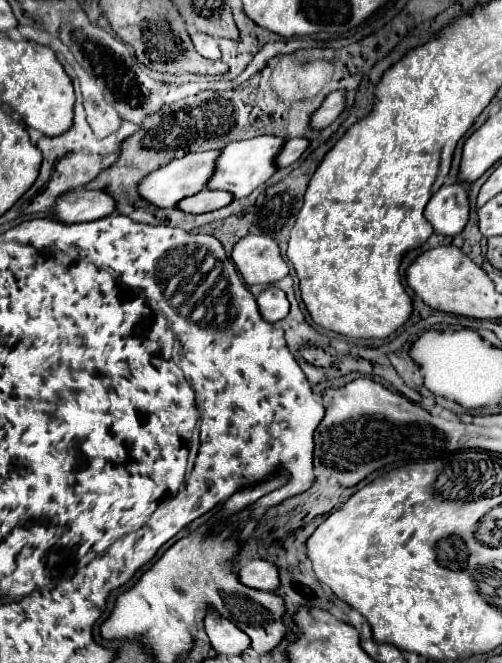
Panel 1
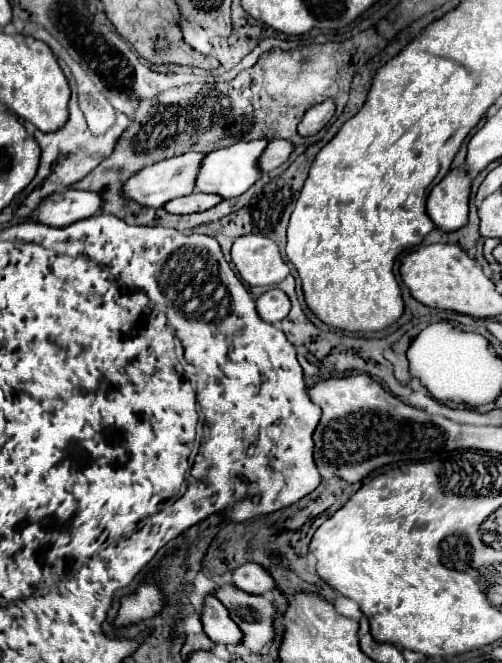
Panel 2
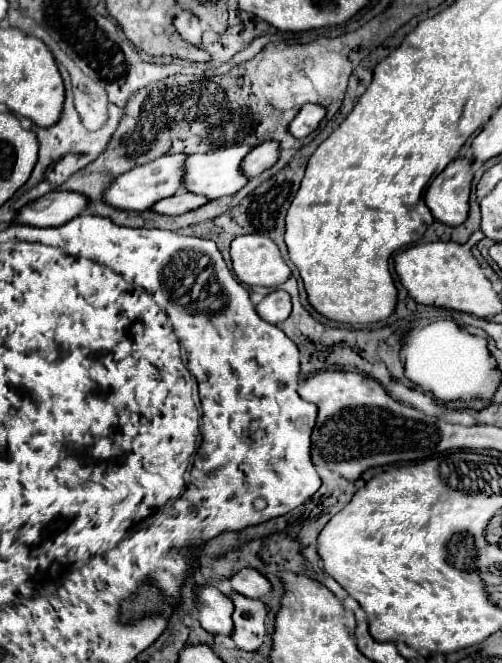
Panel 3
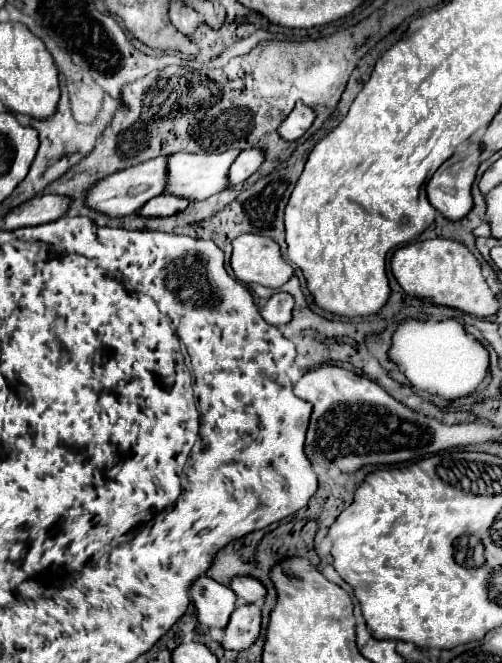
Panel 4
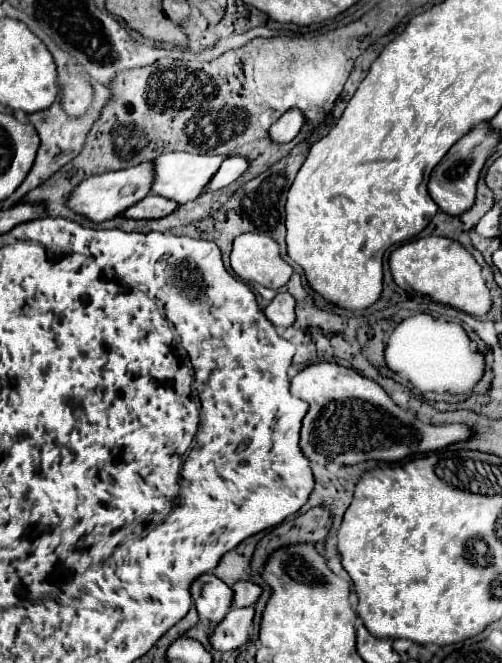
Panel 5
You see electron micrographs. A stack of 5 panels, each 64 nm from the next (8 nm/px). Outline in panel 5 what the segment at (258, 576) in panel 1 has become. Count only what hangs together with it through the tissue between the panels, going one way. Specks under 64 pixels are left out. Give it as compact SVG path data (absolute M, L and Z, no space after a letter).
M238 582L234 586L234 600L232 600L232 608L244 608L244 606L252 606L260 596L260 586L252 584L252 582Z

